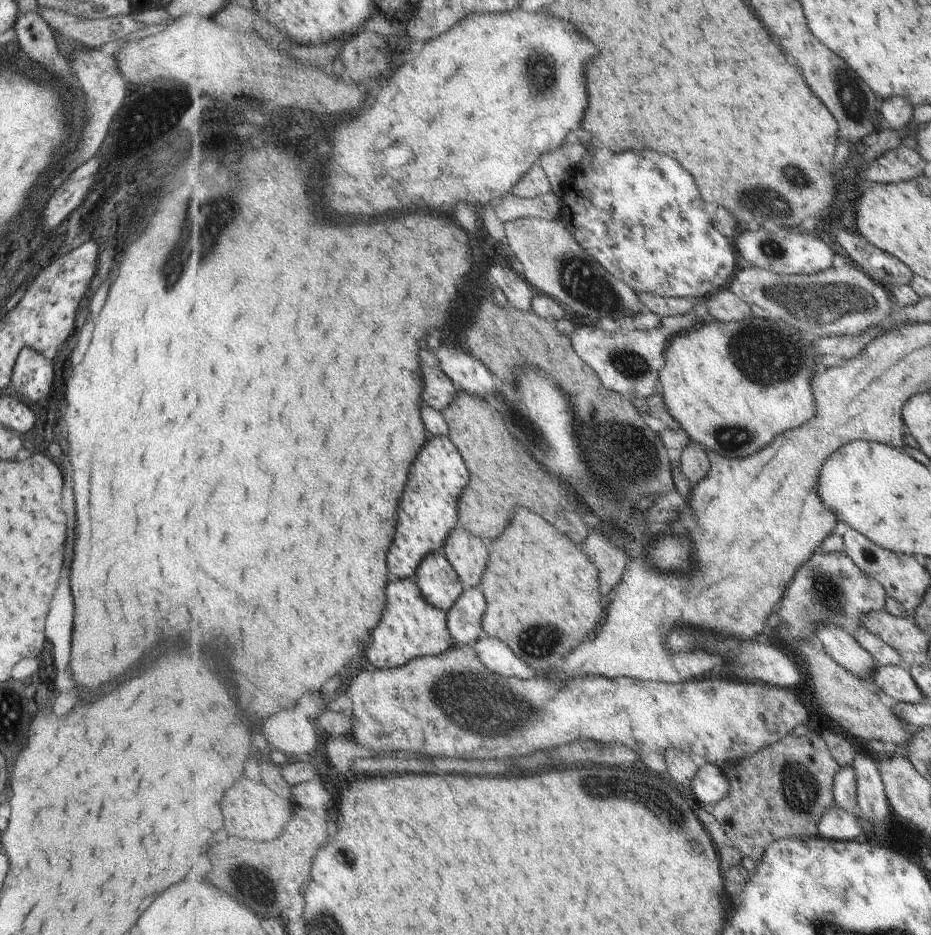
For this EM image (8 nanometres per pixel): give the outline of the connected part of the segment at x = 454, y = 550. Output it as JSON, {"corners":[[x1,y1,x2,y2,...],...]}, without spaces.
{"corners":[[458,526,446,540,443,552,460,574,465,589,481,587,485,562,489,560,489,550,481,538]]}

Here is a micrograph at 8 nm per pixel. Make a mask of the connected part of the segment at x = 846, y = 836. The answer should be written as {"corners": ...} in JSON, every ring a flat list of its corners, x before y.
{"corners":[[836,804,820,820,819,830,821,837,832,841,855,841,860,839,861,832,863,832,857,813,841,809]]}

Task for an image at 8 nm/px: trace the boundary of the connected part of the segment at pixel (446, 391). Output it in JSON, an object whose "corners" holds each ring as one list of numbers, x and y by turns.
{"corners":[[423,362,423,374,425,374,425,388,423,398,429,406,442,411,455,398,460,388,442,370,437,370]]}

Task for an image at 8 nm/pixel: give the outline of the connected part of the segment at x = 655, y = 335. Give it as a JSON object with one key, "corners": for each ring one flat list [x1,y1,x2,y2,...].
{"corners":[[663,320,663,326,659,330,649,332,641,332,641,328,609,332,607,328,599,328,596,323,591,324,591,327,575,328,569,337,575,352,597,372,607,390,631,398,646,399,660,389,660,372,666,365,666,348,673,332,678,331,667,320]]}

